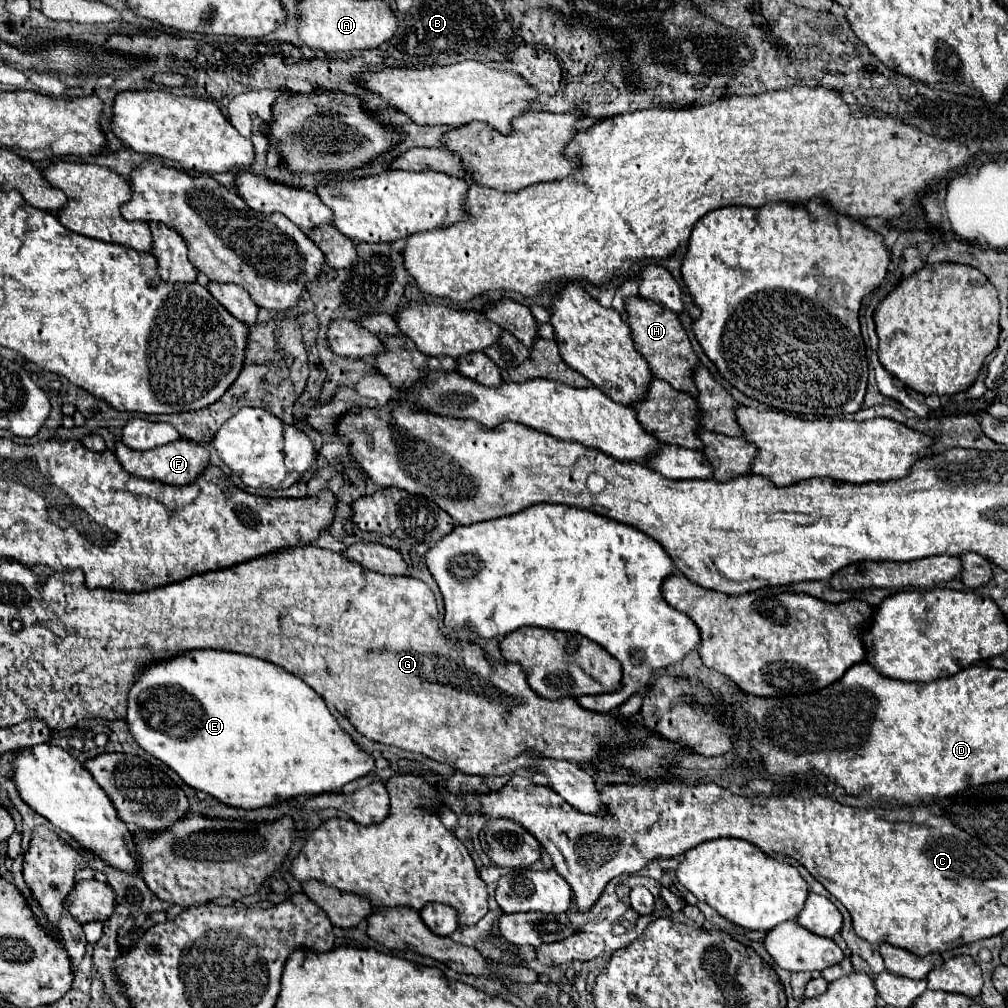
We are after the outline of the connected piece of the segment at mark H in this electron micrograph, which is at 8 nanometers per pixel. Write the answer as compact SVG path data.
M640 295L626 297L624 305L626 305L626 315L628 315L628 325L632 329L634 347L648 361L652 375L662 381L668 381L676 391L686 391L688 395L696 395L692 369L698 363L698 357L690 345L686 331L680 325L678 315L658 307L656 303L650 303L648 299L642 299Z

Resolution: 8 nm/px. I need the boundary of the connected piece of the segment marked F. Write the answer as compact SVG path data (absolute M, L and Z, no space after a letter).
M184 437L178 439L178 441L172 441L168 445L162 445L162 447L154 447L150 451L136 451L136 449L126 447L122 441L118 441L116 443L116 457L118 457L120 465L130 475L146 477L146 479L160 481L160 483L166 483L166 485L176 485L176 487L184 487L184 485L194 483L198 479L198 475L202 475L202 471L210 465L208 449L200 443L188 441Z

